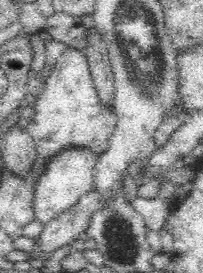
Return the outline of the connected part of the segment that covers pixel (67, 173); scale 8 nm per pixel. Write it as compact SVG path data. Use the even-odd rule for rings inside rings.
M70 145L70 147L62 149L60 153L48 158L44 169L38 173L36 183L34 183L33 210L35 219L46 225L56 217L57 213L68 209L68 206L71 206L82 194L88 193L94 187L98 159L99 154L92 149L76 145Z

